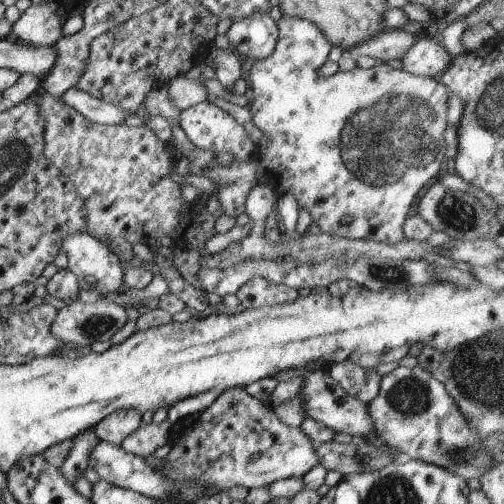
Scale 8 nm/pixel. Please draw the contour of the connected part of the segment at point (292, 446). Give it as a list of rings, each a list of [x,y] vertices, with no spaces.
[[[244,387],[221,391],[217,398],[206,408],[175,423],[170,428],[169,440],[171,450],[158,461],[153,472],[163,474],[173,482],[192,482],[207,490],[207,497],[212,494],[227,492],[233,486],[241,486],[245,490],[261,488],[267,484],[287,477],[301,478],[315,464],[315,449],[309,437],[300,427],[285,426],[276,417],[273,409],[266,403],[249,396]]]

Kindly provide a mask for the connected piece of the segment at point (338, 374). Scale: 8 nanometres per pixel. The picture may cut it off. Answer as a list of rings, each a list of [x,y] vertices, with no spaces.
[[[348,358],[339,363],[330,363],[328,374],[353,398],[369,404],[379,390],[380,376],[374,368],[361,368]]]

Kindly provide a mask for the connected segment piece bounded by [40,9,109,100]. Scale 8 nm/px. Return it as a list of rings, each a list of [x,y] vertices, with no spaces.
[[[94,10],[83,12],[83,28],[73,36],[62,36],[54,44],[55,64],[47,76],[41,80],[40,87],[51,94],[55,100],[61,99],[63,92],[79,82],[81,72],[85,70],[88,46],[91,40],[109,30],[108,24],[97,26],[98,14]]]

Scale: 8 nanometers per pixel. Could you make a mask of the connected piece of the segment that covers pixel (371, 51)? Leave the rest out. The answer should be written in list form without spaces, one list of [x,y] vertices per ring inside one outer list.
[[[403,29],[385,30],[371,37],[351,50],[345,51],[346,56],[356,60],[358,56],[370,56],[376,60],[401,60],[401,56],[409,50],[410,46],[416,41],[416,37]]]

